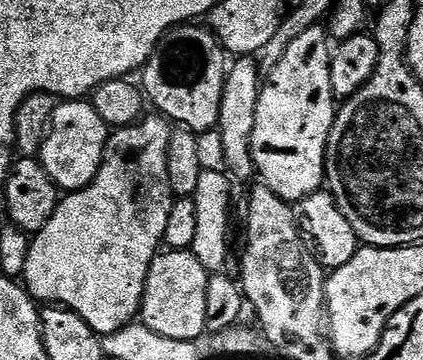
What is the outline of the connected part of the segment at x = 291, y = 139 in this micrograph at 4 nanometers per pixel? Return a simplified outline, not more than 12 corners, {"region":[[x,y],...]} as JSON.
{"region":[[323,25],[260,87],[252,159],[289,204],[326,182],[338,109]]}

